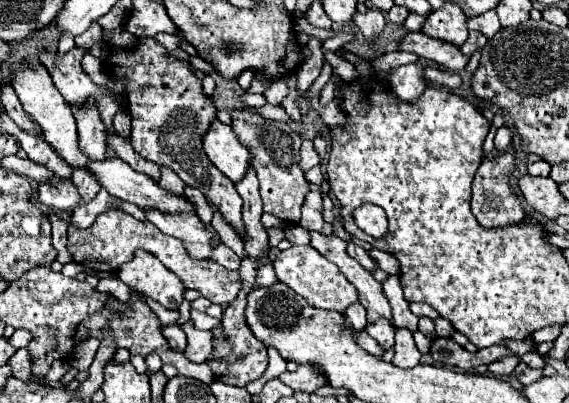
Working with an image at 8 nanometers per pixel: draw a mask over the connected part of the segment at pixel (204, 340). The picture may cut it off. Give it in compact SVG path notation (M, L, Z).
M189 320L187 324L181 326L183 332L187 334L187 348L185 348L185 358L193 360L195 364L207 362L211 358L211 332L201 332L193 326L193 322Z

